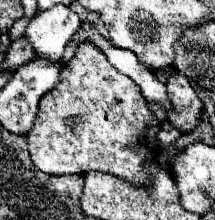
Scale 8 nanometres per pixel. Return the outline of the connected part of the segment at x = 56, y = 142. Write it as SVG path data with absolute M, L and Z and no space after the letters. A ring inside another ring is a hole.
M84 43L82 47L78 47L76 55L64 65L64 69L62 69L62 81L40 99L38 117L36 117L34 125L32 125L32 129L28 131L28 151L30 151L30 157L32 157L34 165L36 165L40 171L48 173L48 175L68 175L68 173L82 173L82 175L84 175L84 173L88 173L88 171L106 171L106 173L112 173L112 175L120 175L122 179L126 179L126 181L130 181L130 183L134 183L134 185L146 187L150 181L148 181L148 177L144 175L142 163L144 163L146 157L152 157L154 151L156 151L156 131L158 131L158 127L160 127L160 123L158 123L156 117L150 113L150 109L148 109L148 105L146 105L146 101L144 101L144 97L142 97L142 93L140 93L140 87L138 87L132 79L128 79L126 75L122 75L120 71L116 71L116 69L108 63L108 57L106 57L94 43Z

